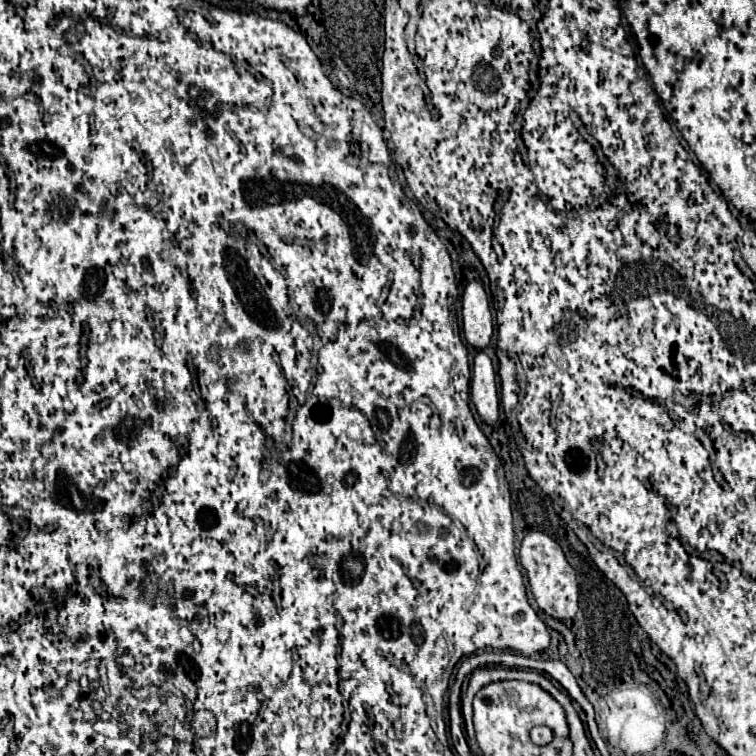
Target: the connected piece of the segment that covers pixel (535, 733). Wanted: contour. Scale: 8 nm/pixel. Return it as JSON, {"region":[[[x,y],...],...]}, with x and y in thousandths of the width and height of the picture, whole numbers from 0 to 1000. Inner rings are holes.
{"region":[[[708,960],[702,966],[705,984],[726,984],[729,981],[729,966],[724,960]]]}

